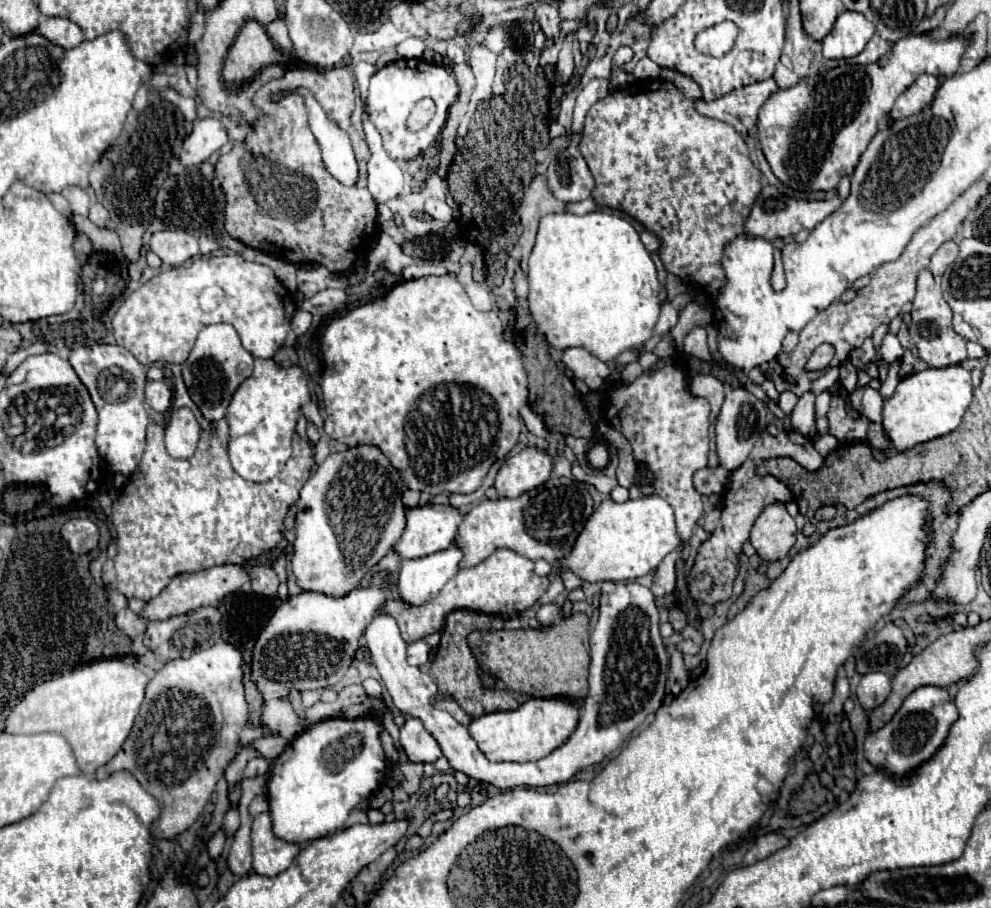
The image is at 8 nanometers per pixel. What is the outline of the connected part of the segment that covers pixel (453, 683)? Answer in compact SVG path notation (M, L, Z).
M455 611L447 615L447 623L441 635L441 643L439 643L439 651L433 659L433 665L429 669L429 677L437 683L437 689L441 693L449 693L473 719L481 717L483 713L495 713L495 711L509 711L509 709L517 709L519 703L517 699L513 699L513 695L503 695L501 691L493 691L493 689L483 689L479 677L477 677L477 661L467 645L467 635L473 629L481 629L483 623L487 623L489 617L485 613L475 613L475 611Z

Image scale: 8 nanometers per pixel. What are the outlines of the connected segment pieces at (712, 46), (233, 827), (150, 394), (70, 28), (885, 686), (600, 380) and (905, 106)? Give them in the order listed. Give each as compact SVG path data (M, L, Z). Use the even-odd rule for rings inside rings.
M723 21L701 31L695 39L695 47L705 55L721 57L735 45L735 37L737 37L737 27L731 21Z
M231 807L223 819L223 831L227 837L231 837L237 829L239 829L239 813L235 811L235 807Z
M147 381L147 385L145 385L145 401L155 411L165 413L169 409L169 405L171 405L171 389L167 387L165 381Z
M63 17L45 19L37 27L37 33L43 33L43 37L47 37L53 45L63 45L63 49L73 49L75 45L79 45L83 41L83 33L81 33L79 25L75 25L69 19L63 19Z
M867 673L857 685L857 699L867 713L871 713L879 699L885 699L891 693L891 679L885 673Z
M565 349L563 353L563 363L567 365L567 369L571 369L571 373L581 379L591 391L597 391L599 387L605 385L611 369L599 361L597 357L593 357L589 351L585 349Z
M921 75L899 99L895 101L891 109L893 119L903 119L919 113L925 105L929 105L935 97L935 91L939 87L939 79L933 75Z

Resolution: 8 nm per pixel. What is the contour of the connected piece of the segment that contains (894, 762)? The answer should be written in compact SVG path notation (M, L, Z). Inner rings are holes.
M935 685L919 687L903 701L901 709L885 727L867 735L865 759L873 763L879 771L893 775L895 779L903 779L937 753L937 749L945 743L949 729L957 721L957 717L957 707L947 689Z

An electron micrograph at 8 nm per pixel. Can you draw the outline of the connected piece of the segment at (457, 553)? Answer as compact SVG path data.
M451 543L449 549L427 557L407 559L401 565L397 589L399 597L411 605L425 605L437 597L443 585L461 569L463 549Z

